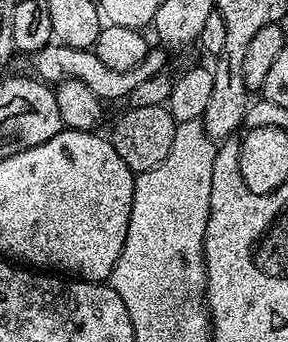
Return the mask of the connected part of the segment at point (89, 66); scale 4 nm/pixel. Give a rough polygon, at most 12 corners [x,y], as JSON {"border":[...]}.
{"border":[[51,43],[33,54],[47,83],[80,79],[102,102],[129,98],[165,70],[151,48],[132,71],[91,50]]}

